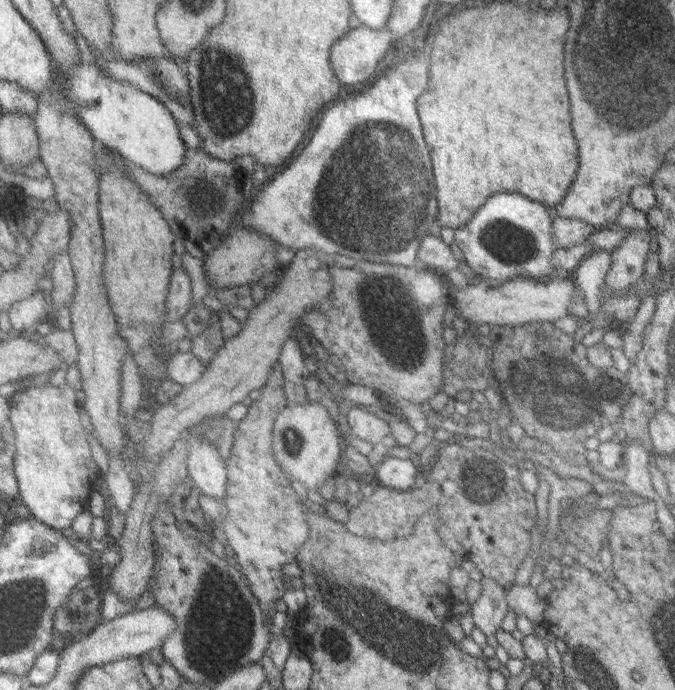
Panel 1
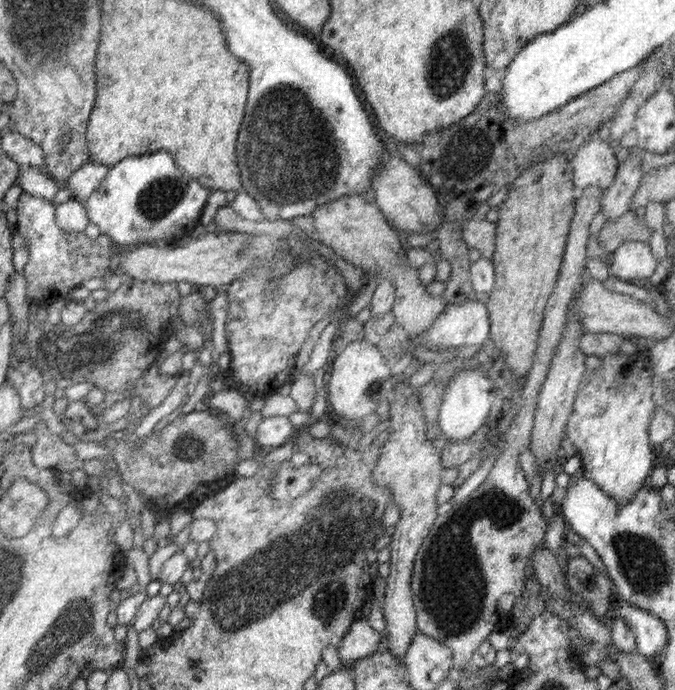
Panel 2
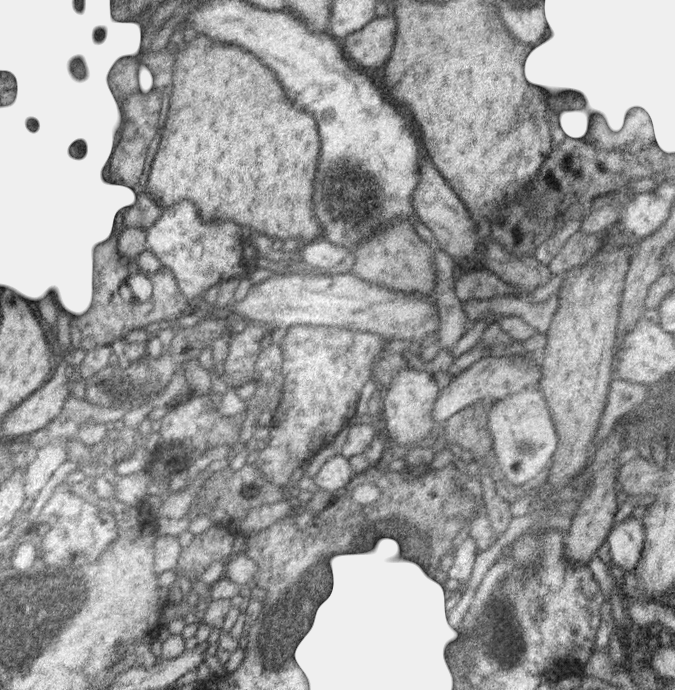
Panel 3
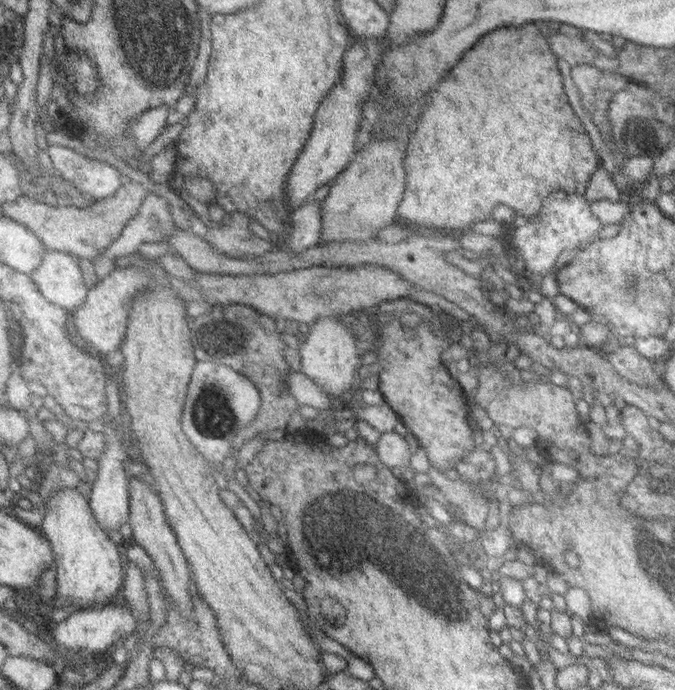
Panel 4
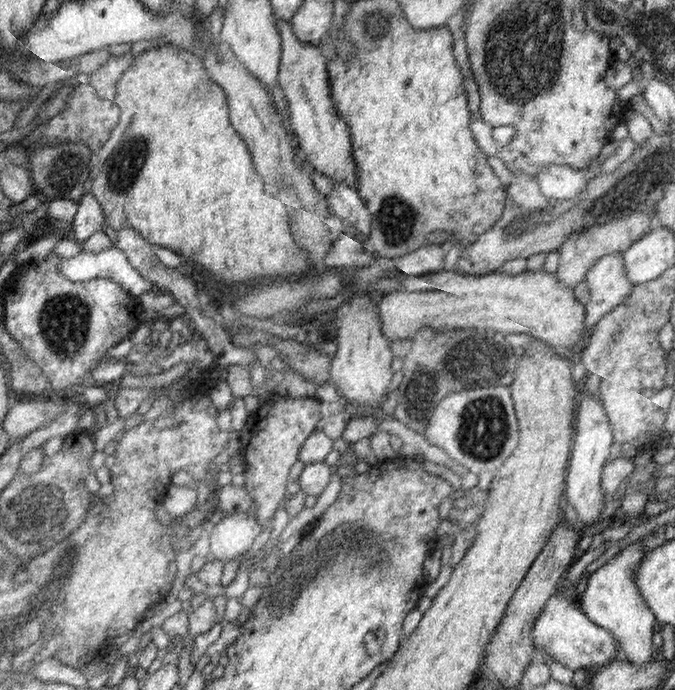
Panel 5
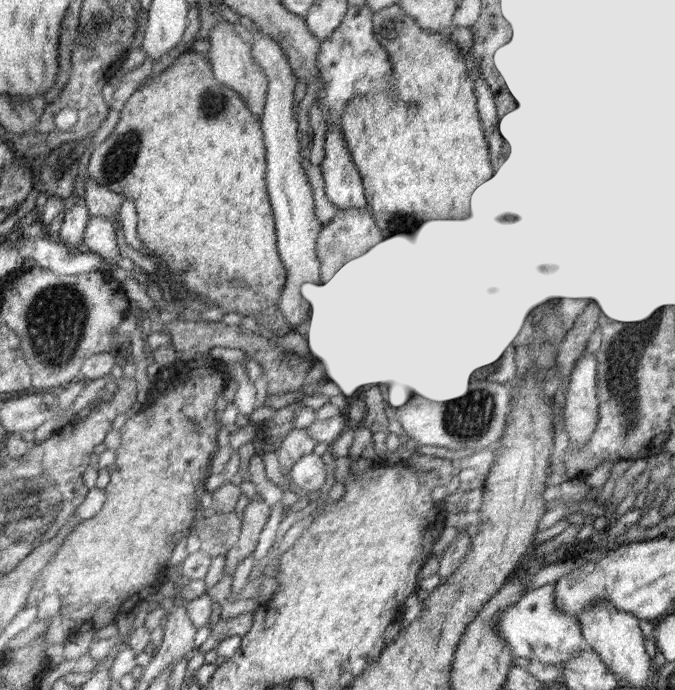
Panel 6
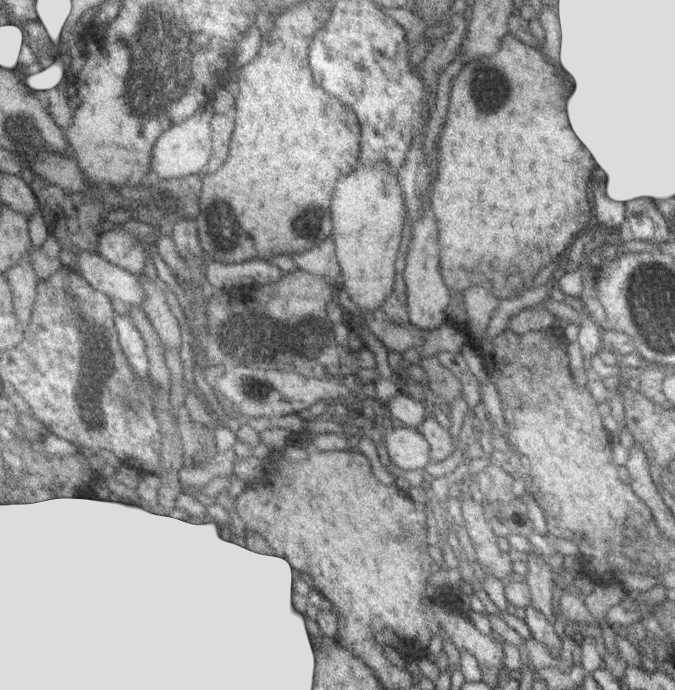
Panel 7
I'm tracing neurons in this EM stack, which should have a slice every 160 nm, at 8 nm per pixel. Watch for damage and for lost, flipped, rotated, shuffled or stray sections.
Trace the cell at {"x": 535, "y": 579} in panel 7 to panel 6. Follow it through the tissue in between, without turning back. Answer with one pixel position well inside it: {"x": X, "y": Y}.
{"x": 180, "y": 637}

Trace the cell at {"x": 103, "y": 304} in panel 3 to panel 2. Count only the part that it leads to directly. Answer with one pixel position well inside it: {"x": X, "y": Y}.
{"x": 56, "y": 267}

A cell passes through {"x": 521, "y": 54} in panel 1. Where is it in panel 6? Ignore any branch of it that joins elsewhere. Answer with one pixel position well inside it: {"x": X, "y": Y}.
{"x": 189, "y": 153}

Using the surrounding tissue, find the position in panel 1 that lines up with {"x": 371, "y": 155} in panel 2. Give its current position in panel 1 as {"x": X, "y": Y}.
{"x": 296, "y": 198}

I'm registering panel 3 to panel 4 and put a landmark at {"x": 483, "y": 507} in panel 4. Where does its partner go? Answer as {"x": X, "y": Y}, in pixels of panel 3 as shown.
{"x": 251, "y": 530}

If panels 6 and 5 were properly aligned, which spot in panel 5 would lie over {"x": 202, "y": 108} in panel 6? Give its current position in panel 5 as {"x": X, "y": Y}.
{"x": 191, "y": 102}

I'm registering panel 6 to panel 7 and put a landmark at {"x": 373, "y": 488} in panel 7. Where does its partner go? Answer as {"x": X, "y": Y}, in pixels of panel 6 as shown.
{"x": 347, "y": 508}

